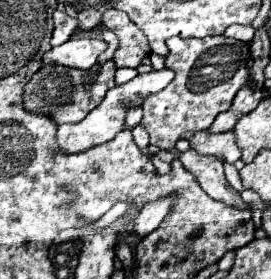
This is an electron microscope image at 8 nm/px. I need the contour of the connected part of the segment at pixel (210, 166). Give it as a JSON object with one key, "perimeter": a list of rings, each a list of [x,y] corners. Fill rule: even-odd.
{"perimeter":[[[188,150],[184,154],[180,154],[180,162],[184,164],[184,168],[188,172],[192,172],[198,180],[198,184],[202,186],[202,190],[206,190],[214,200],[220,200],[224,204],[230,204],[234,208],[242,208],[242,210],[254,210],[250,204],[246,204],[240,196],[238,190],[234,190],[224,172],[222,172],[222,160],[214,158],[214,156],[198,156],[194,150]]]}

